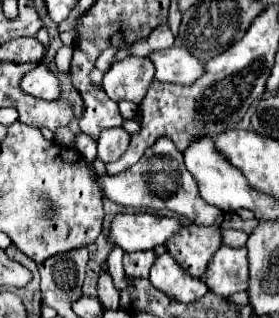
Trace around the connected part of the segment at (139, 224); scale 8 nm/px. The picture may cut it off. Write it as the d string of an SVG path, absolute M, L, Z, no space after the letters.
M126 212L112 220L112 242L122 246L126 252L150 250L182 230L178 218L154 216L148 212Z

